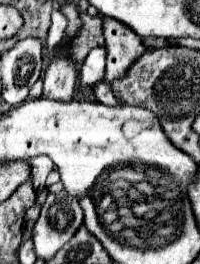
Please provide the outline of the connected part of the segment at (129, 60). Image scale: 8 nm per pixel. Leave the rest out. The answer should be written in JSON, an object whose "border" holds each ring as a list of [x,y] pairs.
{"border":[[[113,18],[103,20],[103,34],[105,34],[105,48],[107,48],[107,72],[105,82],[113,82],[123,78],[123,74],[133,66],[137,58],[145,52],[141,38],[131,30],[125,28],[123,22]]]}

